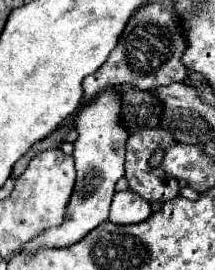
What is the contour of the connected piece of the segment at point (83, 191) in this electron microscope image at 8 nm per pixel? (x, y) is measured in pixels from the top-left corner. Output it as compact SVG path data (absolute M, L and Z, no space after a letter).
M109 87L107 91L99 91L95 99L85 103L81 109L73 113L73 123L77 131L75 139L75 169L77 169L77 181L71 195L71 205L67 207L67 217L63 225L51 227L31 239L25 247L29 251L35 251L37 247L67 247L77 241L81 241L91 229L95 229L99 223L107 221L109 205L115 193L115 183L125 175L125 143L129 139L129 133L119 123L119 93L115 87Z

